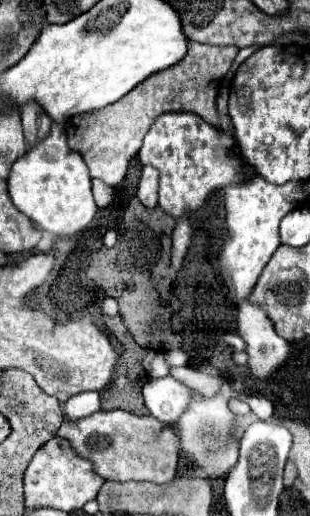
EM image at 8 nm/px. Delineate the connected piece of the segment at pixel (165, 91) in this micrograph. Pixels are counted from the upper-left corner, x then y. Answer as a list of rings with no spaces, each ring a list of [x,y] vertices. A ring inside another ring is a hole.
[[[190,42],[190,54],[186,54],[186,60],[182,60],[178,68],[170,68],[170,72],[158,72],[158,76],[150,76],[146,84],[140,84],[134,92],[128,92],[112,106],[70,118],[70,122],[66,124],[70,148],[82,154],[92,178],[98,178],[108,186],[122,184],[132,158],[136,158],[142,146],[144,134],[160,114],[184,108],[184,112],[194,112],[214,128],[220,128],[216,96],[220,90],[220,82],[228,74],[236,54],[236,46],[210,46]]]

